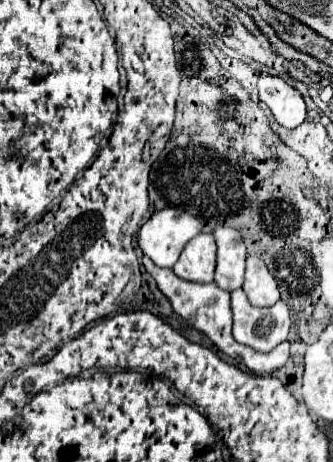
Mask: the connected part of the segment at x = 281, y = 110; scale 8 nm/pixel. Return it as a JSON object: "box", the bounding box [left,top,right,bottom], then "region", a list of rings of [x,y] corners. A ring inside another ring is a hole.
{"box":[259,76,305,128],"region":[[[259,76],[259,98],[269,106],[275,120],[285,128],[295,128],[305,120],[305,102],[297,88],[281,76]]]}

